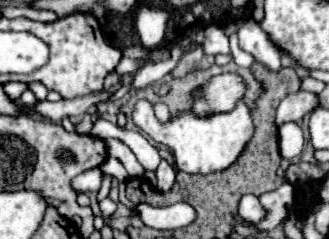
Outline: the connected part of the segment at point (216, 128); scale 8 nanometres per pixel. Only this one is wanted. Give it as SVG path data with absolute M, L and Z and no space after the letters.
M137 100L131 112L131 120L149 138L169 146L175 154L177 168L189 174L211 174L229 168L239 158L239 152L245 148L247 140L251 140L251 132L253 132L251 114L243 102L237 102L231 112L215 112L209 116L195 116L187 108L183 112L177 112L167 122L161 122L155 118L151 102Z

